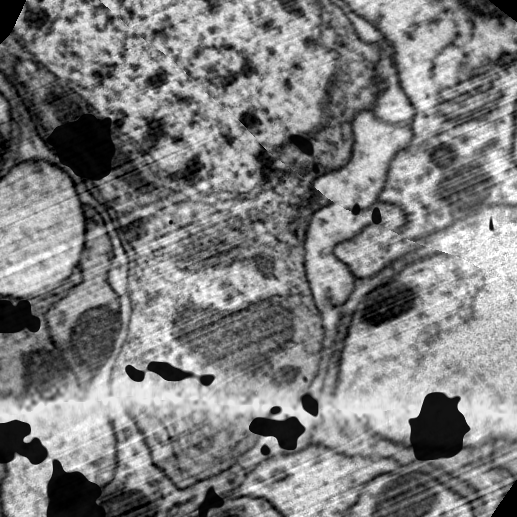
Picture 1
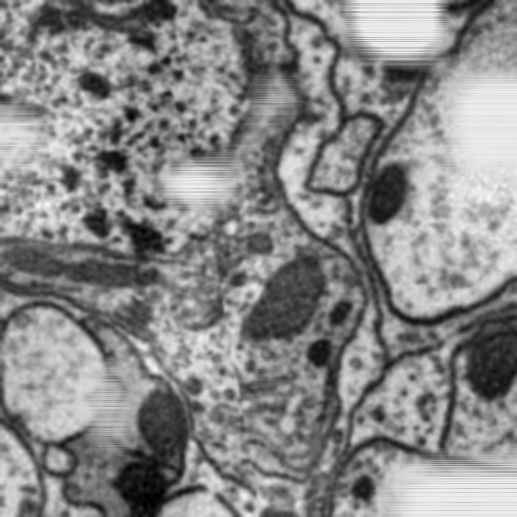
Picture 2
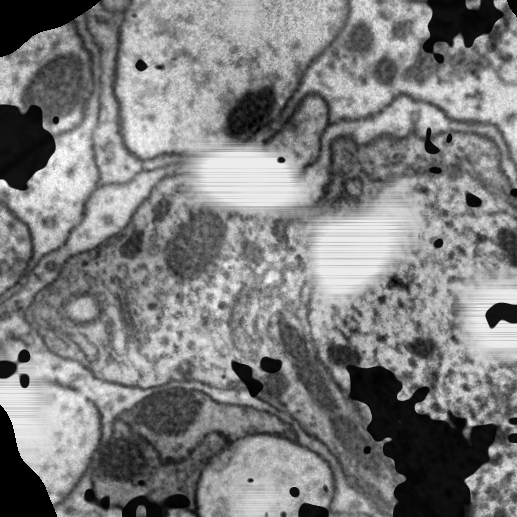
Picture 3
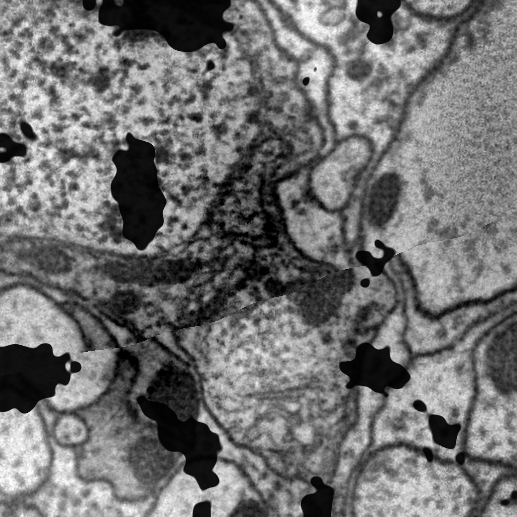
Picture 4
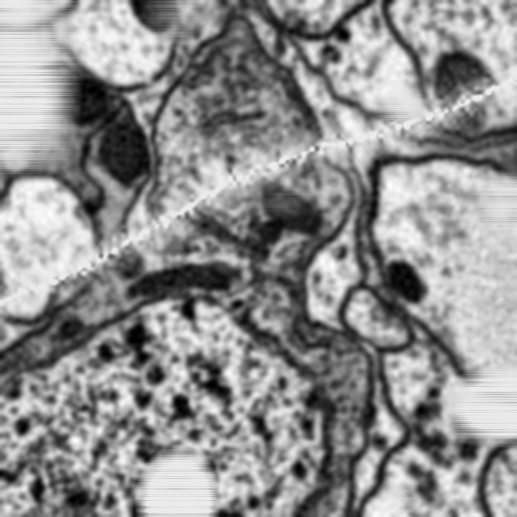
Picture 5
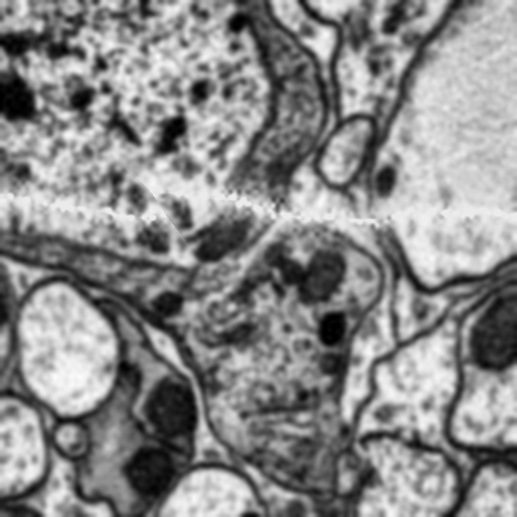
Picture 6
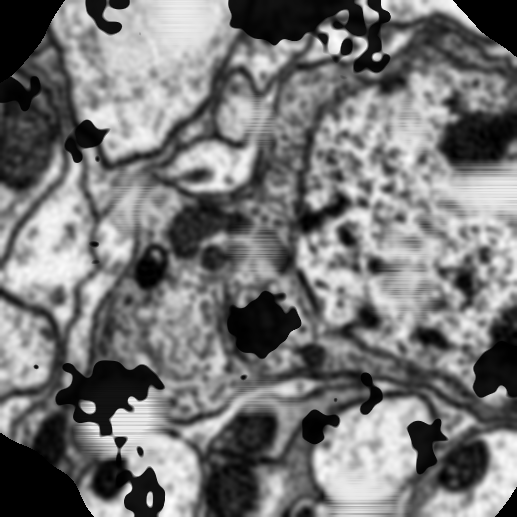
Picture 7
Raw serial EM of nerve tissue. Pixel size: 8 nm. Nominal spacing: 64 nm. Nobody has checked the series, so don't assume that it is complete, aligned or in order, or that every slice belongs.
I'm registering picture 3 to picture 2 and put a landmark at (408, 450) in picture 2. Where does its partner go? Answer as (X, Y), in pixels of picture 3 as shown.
(5, 210)

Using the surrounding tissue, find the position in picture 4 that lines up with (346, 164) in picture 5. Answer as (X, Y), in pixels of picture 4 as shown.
(401, 311)

